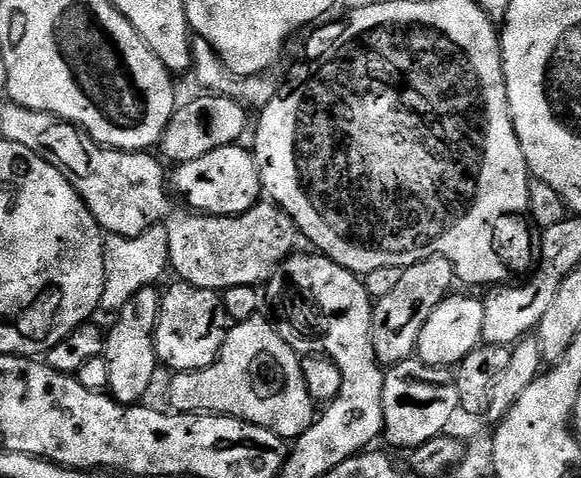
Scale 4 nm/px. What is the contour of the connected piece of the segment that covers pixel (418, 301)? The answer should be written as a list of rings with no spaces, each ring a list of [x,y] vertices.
[[[429,257],[403,268],[396,291],[377,298],[372,315],[370,338],[379,365],[399,365],[401,361],[411,360],[415,356],[420,331],[424,323],[428,323],[428,315],[436,311],[436,307],[445,297],[451,296],[453,289],[450,288],[453,285],[456,285],[454,265],[443,257]]]

